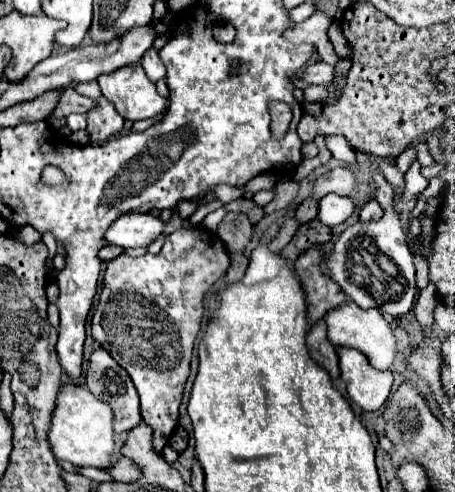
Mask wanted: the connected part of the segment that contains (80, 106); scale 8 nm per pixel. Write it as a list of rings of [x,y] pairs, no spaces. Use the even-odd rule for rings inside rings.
[[[66,88],[66,90],[62,92],[62,96],[60,96],[58,106],[56,106],[54,112],[50,114],[48,122],[52,122],[52,118],[66,118],[66,116],[70,116],[70,114],[74,114],[74,112],[84,114],[84,112],[88,110],[88,106],[94,106],[94,100],[80,96],[74,88]]]

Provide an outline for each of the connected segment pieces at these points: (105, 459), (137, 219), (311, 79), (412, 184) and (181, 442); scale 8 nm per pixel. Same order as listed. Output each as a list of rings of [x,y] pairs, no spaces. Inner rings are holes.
[[[64,384],[58,396],[58,406],[54,410],[52,428],[48,432],[48,442],[58,460],[68,460],[76,466],[108,468],[112,466],[114,454],[114,412],[112,408],[96,398],[88,388],[78,384]]]
[[[124,214],[106,230],[104,240],[120,248],[140,248],[162,232],[164,222],[152,214]]]
[[[318,60],[318,62],[310,64],[310,66],[304,70],[302,80],[306,80],[308,84],[324,84],[324,86],[328,86],[328,84],[334,80],[334,66]]]
[[[416,160],[412,166],[410,166],[410,170],[406,172],[406,190],[404,190],[404,198],[406,200],[412,200],[412,198],[416,198],[416,196],[420,196],[424,190],[426,190],[426,186],[428,186],[428,180],[420,174],[420,162]]]
[[[178,426],[176,430],[174,430],[174,434],[172,434],[172,438],[170,438],[170,446],[176,450],[176,452],[182,452],[186,446],[188,446],[188,430],[186,428],[182,428],[182,426]]]

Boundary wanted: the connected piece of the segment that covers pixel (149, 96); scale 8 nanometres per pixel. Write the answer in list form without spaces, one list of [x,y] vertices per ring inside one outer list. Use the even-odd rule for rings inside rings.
[[[138,62],[98,76],[98,84],[102,94],[126,120],[136,122],[154,118],[168,108],[168,98],[158,94],[156,84],[146,76]]]

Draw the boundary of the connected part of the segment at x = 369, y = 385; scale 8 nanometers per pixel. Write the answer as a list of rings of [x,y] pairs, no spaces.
[[[338,348],[338,358],[348,396],[366,412],[380,410],[390,396],[392,372],[376,372],[366,356],[352,348]]]

